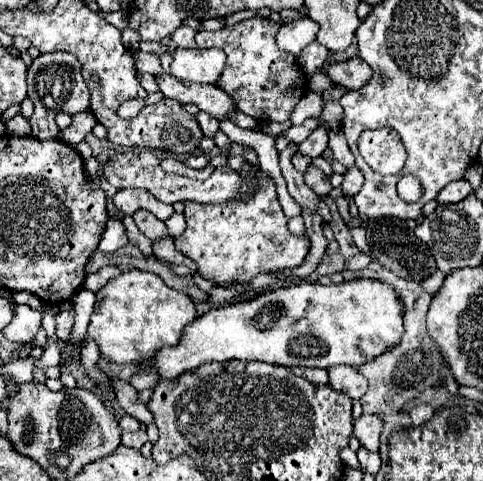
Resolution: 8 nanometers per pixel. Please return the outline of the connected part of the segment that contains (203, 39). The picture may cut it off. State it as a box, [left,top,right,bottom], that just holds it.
[195,16,305,122]

